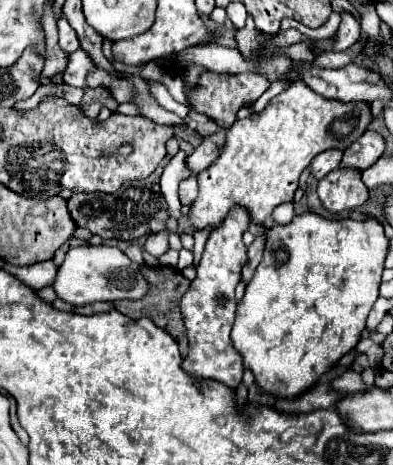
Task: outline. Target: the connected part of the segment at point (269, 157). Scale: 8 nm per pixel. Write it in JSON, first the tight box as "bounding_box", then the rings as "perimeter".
{"bounding_box":[190,81,372,229],"perimeter":[[[292,81],[280,95],[260,113],[238,119],[226,133],[226,145],[212,167],[198,175],[200,195],[192,203],[190,221],[196,229],[208,225],[218,227],[234,205],[244,205],[252,223],[270,221],[272,209],[284,201],[292,201],[300,173],[310,161],[326,149],[346,149],[372,123],[370,103],[340,103],[324,99],[306,83]]]}

